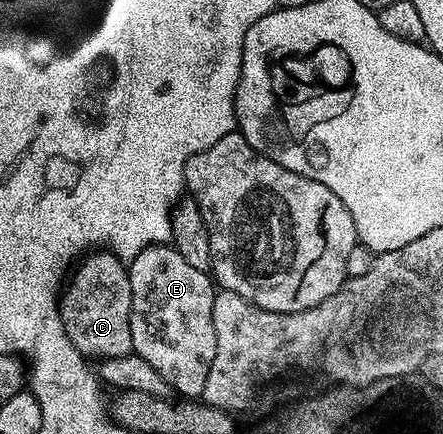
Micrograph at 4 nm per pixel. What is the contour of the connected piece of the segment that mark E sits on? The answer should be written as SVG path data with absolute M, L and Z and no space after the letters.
M153 244L129 261L129 334L131 351L145 358L172 393L202 397L207 371L215 353L213 298L217 288L206 272L189 266L175 247Z

